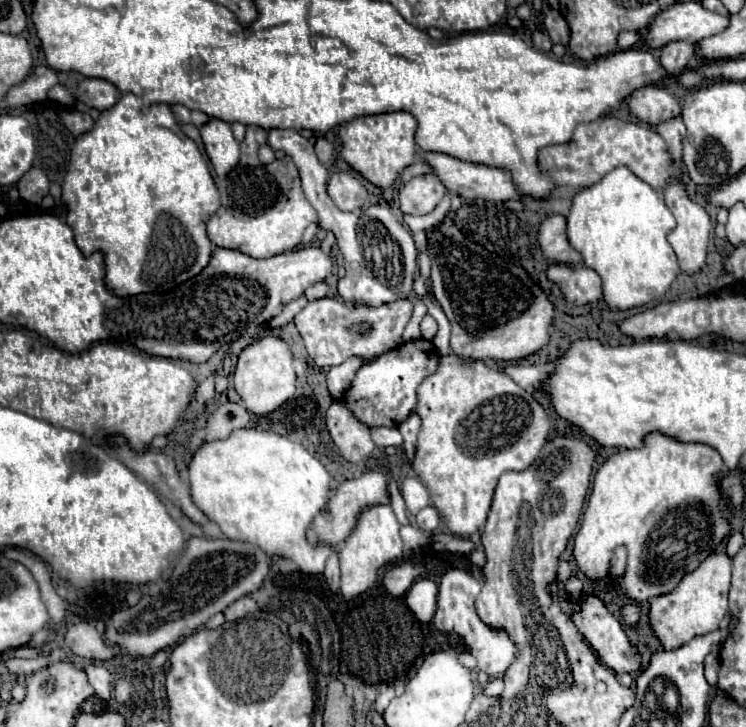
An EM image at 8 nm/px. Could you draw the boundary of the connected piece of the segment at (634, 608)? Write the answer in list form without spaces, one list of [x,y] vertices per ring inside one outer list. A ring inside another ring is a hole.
[[[628,601],[620,607],[620,615],[624,619],[624,625],[638,625],[640,621],[640,615],[642,615],[642,607],[636,603],[636,601]]]

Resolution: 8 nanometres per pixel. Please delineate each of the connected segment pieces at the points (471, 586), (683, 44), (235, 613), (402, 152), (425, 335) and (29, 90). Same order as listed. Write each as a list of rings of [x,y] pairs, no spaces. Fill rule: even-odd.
[[[462,569],[448,571],[442,577],[440,587],[438,587],[438,609],[436,609],[436,615],[432,621],[438,631],[458,635],[464,641],[468,651],[478,659],[480,671],[488,673],[490,677],[498,677],[498,675],[504,675],[506,669],[516,661],[518,649],[516,649],[514,641],[510,639],[510,635],[506,633],[506,629],[490,627],[476,615],[474,603],[476,603],[476,597],[480,591],[482,591],[482,581],[474,579],[470,573],[466,573]]]
[[[672,41],[662,49],[660,63],[668,73],[676,73],[690,63],[690,59],[696,55],[696,49],[698,45],[692,41]]]
[[[246,595],[246,597],[240,597],[234,605],[230,605],[224,613],[226,613],[226,619],[228,621],[234,621],[234,619],[240,619],[240,617],[244,617],[246,613],[252,613],[252,611],[256,611],[258,609],[258,605],[256,605],[256,601],[250,597],[250,595]]]
[[[406,111],[396,113],[382,113],[382,115],[366,115],[356,117],[344,123],[338,131],[342,139],[342,157],[344,161],[354,167],[362,177],[366,177],[376,187],[390,187],[404,167],[412,165],[416,159],[416,119]]]
[[[426,315],[426,317],[422,319],[422,323],[420,323],[420,331],[422,331],[422,339],[432,341],[432,339],[436,337],[436,333],[438,333],[438,323],[436,323],[436,319],[434,319],[432,315]]]
[[[40,65],[20,85],[10,89],[10,93],[6,97],[6,103],[8,103],[8,107],[20,107],[20,105],[46,101],[48,91],[54,85],[58,85],[58,75],[50,67]]]

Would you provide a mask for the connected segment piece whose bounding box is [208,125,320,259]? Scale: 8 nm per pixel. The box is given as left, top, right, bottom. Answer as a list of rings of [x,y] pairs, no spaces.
[[[250,125],[246,139],[240,143],[240,163],[226,177],[216,177],[222,205],[208,221],[208,239],[216,247],[236,249],[250,257],[264,259],[298,247],[304,229],[320,221],[316,209],[306,201],[294,161],[284,157],[270,165],[260,163],[256,137],[266,137],[266,129]]]

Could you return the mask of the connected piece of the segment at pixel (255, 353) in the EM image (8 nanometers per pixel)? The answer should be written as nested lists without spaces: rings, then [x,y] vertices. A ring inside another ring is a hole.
[[[266,335],[246,345],[238,355],[238,363],[234,371],[234,387],[238,395],[242,397],[244,405],[256,415],[268,415],[276,407],[280,407],[284,401],[294,397],[296,373],[294,373],[292,351],[288,343],[280,337]]]

